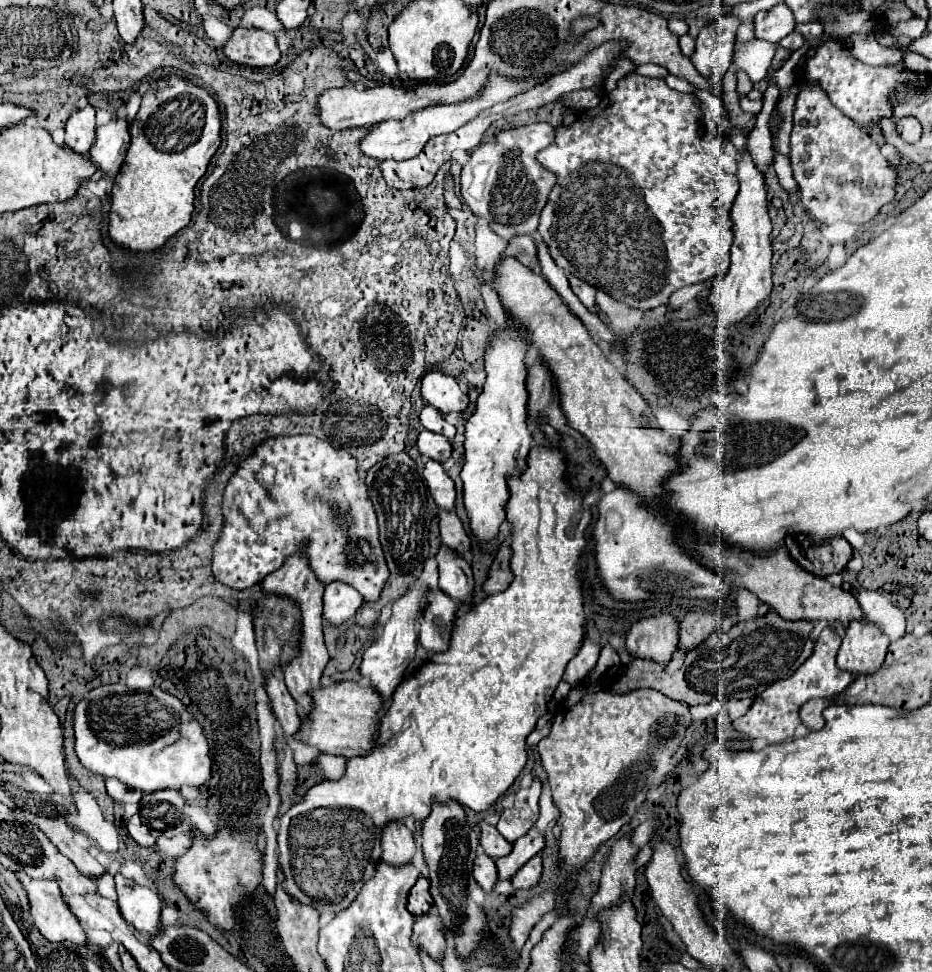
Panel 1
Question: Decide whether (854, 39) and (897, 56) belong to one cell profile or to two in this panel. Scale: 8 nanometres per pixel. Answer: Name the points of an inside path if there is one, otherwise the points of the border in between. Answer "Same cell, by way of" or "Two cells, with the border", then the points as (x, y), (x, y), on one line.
Same cell, by way of (874, 50)

